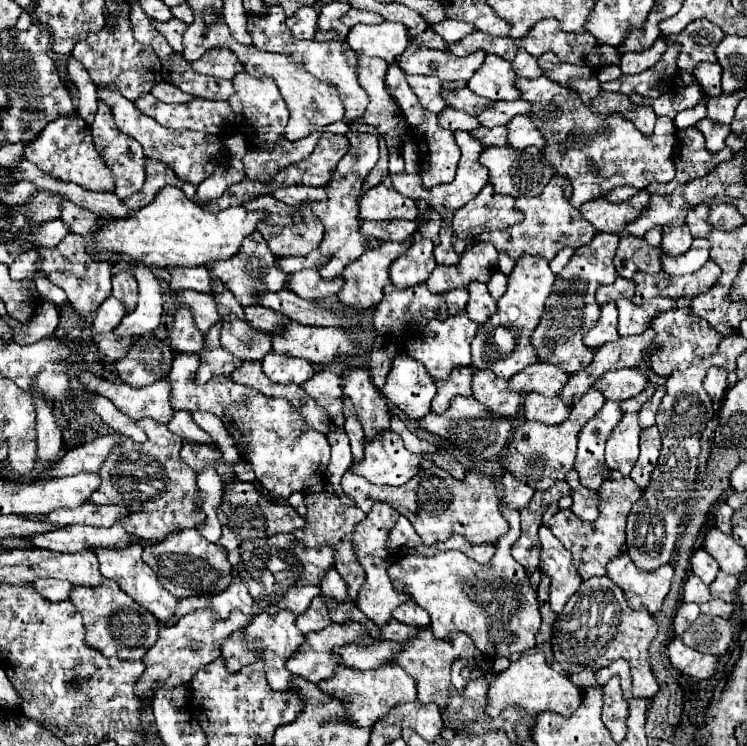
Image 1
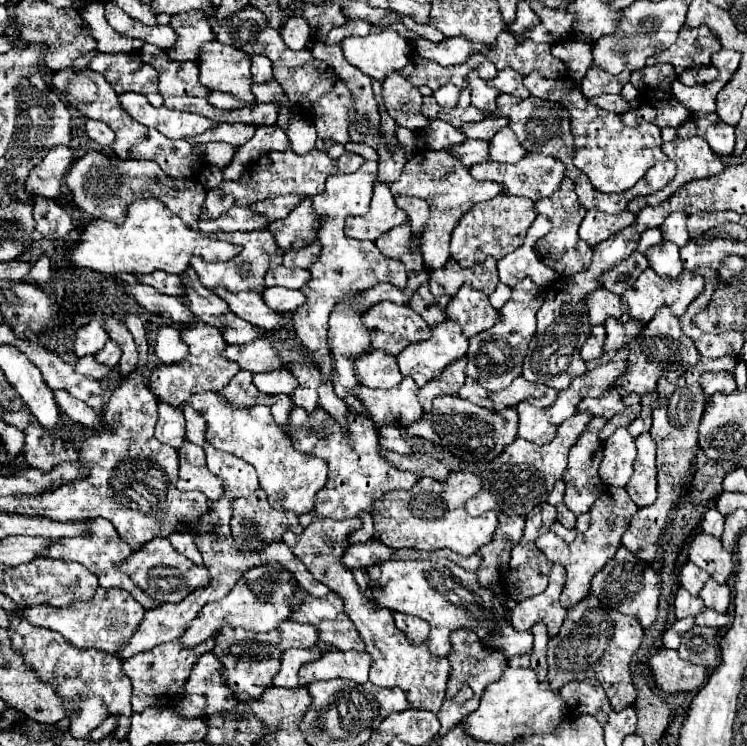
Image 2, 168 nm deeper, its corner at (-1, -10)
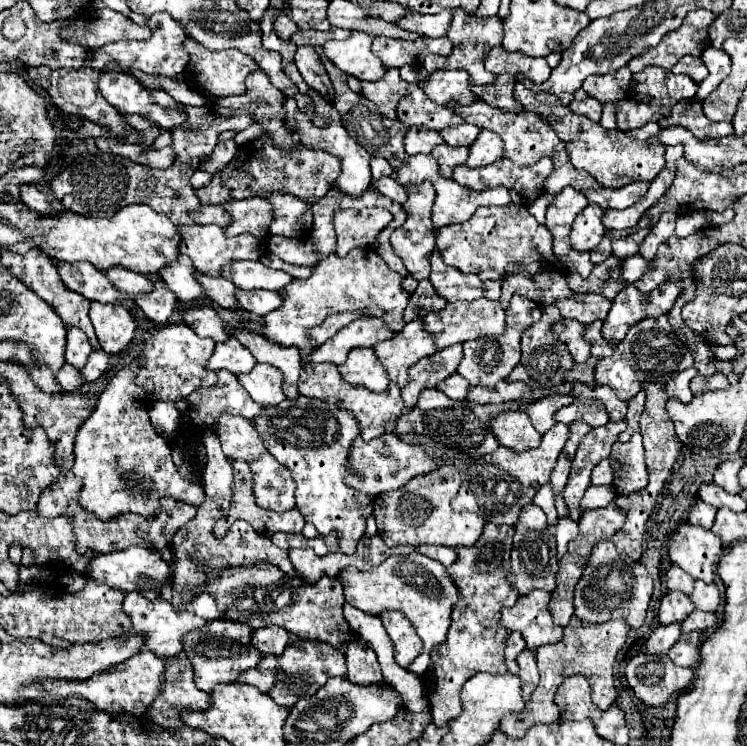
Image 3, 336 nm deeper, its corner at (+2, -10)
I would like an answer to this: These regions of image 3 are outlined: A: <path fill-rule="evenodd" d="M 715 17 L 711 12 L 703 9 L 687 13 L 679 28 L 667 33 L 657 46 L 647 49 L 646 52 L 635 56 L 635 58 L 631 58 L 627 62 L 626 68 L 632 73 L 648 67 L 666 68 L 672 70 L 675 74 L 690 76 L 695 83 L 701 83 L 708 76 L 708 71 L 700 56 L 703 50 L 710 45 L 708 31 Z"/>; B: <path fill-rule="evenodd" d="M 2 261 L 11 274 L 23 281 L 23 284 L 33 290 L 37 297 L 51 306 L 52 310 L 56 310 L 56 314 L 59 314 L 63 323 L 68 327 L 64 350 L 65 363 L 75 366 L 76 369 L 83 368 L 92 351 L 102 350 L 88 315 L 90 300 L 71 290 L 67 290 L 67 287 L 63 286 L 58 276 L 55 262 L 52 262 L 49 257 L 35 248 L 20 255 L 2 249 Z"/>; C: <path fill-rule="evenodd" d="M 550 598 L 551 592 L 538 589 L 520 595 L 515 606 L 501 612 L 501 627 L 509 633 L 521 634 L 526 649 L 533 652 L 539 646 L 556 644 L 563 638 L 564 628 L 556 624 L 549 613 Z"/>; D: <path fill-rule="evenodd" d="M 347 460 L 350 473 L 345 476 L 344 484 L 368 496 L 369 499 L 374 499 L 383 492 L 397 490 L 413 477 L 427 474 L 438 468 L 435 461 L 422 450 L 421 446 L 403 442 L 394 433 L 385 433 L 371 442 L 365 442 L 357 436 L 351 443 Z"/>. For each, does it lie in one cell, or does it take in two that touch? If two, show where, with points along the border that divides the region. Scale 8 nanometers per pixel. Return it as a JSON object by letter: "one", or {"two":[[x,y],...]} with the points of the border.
{"A":{"two":[[699,57],[685,54],[669,68]]},"B":{"two":[[68,327],[73,326],[79,329],[87,337],[92,350]]},"C":"one","D":"one"}

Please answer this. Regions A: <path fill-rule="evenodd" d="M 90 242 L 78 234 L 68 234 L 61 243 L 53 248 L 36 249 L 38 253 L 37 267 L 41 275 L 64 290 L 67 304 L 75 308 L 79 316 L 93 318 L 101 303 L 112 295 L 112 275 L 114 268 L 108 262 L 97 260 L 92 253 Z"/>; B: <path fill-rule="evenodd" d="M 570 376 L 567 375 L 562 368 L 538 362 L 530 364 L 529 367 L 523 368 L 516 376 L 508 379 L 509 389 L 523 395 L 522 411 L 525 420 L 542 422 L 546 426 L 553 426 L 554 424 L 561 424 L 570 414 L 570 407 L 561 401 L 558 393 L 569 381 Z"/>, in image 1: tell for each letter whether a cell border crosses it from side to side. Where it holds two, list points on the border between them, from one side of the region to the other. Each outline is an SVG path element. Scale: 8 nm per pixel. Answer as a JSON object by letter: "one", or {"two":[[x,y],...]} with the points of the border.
{"A":"one","B":{"two":[[557,395],[547,396],[531,391],[523,396]]}}

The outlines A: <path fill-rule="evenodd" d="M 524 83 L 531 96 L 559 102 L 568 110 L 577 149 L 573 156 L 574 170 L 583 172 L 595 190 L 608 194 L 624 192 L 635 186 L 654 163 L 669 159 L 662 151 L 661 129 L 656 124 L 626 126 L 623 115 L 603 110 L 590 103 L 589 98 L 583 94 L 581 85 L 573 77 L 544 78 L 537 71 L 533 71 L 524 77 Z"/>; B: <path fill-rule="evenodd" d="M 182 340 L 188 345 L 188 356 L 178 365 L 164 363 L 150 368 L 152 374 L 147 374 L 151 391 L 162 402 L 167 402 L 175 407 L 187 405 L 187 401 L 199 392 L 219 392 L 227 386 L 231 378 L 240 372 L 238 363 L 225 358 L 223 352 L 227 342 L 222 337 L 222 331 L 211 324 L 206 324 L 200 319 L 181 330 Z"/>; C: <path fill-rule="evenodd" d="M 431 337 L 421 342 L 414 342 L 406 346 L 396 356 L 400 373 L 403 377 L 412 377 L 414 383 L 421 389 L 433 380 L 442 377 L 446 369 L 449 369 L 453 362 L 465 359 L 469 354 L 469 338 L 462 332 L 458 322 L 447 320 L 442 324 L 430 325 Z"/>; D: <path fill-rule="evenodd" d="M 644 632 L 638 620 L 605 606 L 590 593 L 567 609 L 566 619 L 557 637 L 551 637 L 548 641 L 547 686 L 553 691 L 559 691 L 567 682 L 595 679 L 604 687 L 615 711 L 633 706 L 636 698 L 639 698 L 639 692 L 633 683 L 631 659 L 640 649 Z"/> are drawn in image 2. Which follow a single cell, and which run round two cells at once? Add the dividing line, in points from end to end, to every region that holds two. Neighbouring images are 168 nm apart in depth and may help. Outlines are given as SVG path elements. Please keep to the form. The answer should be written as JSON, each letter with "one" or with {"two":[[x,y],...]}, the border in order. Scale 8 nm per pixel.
{"A":"one","B":"one","C":"one","D":"one"}

